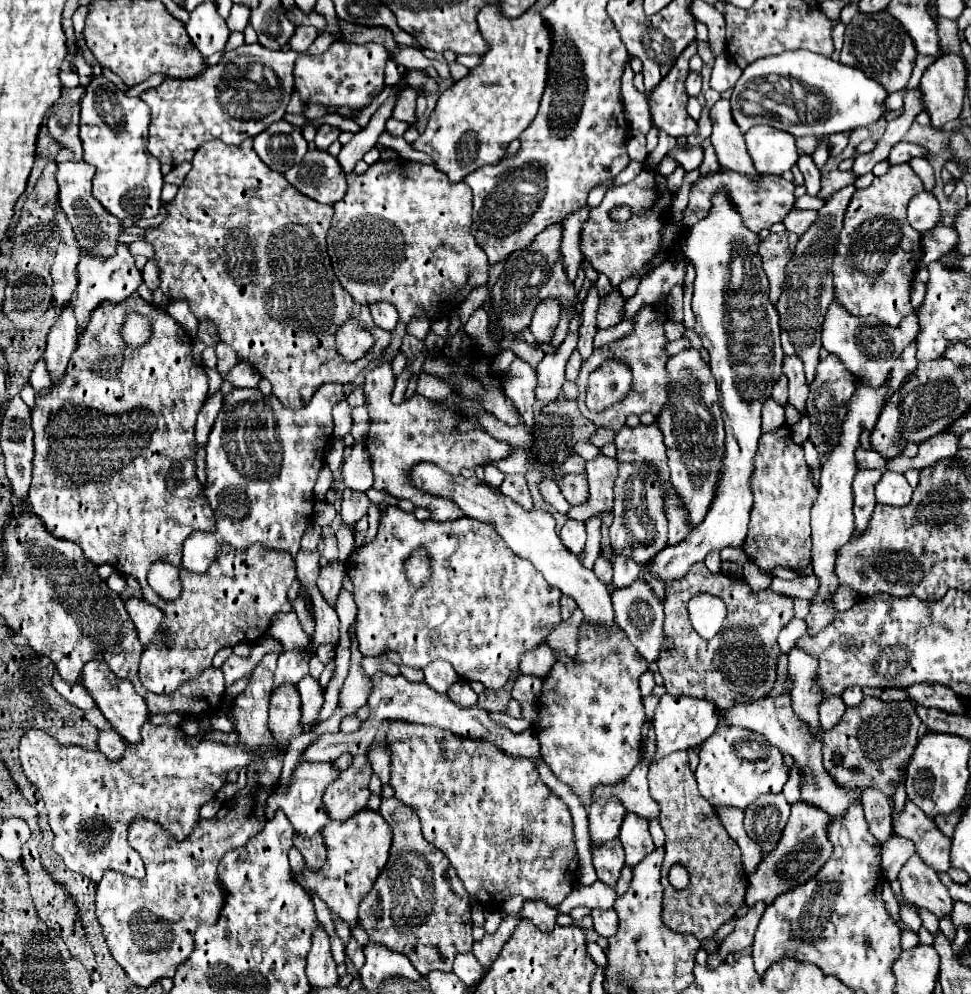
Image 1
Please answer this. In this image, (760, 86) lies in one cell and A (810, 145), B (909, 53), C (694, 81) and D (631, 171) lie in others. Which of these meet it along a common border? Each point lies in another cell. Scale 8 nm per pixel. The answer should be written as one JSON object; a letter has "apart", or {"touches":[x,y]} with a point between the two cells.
{"A":{"touches":[807,135]},"B":{"touches":[864,73]},"C":"apart","D":"apart"}

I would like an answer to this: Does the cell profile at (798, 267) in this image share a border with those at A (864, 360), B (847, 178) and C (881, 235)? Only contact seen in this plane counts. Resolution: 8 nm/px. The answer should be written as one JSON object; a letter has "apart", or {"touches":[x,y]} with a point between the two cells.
{"A":{"touches":[823,323]},"B":{"touches":[839,188]},"C":{"touches":[837,244]}}

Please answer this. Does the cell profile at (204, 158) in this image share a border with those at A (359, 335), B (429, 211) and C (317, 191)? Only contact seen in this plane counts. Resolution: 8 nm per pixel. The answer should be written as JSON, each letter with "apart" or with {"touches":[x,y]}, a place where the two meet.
{"A":{"touches":[367,330]},"B":{"touches":[332,268]},"C":{"touches":[304,194]}}

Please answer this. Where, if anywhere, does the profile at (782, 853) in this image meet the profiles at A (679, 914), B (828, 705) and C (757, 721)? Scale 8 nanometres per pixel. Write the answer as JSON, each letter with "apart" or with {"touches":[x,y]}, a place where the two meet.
{"A":{"touches":[746,888]},"B":"apart","C":{"touches":[816,807]}}

